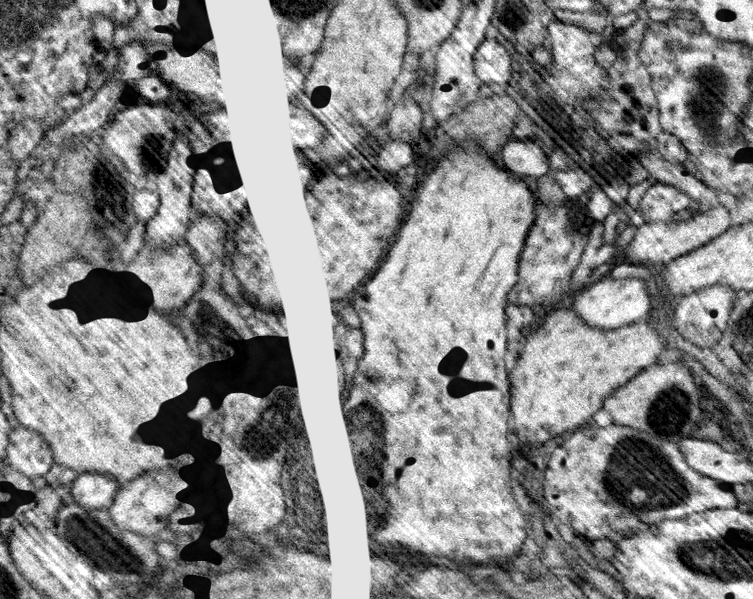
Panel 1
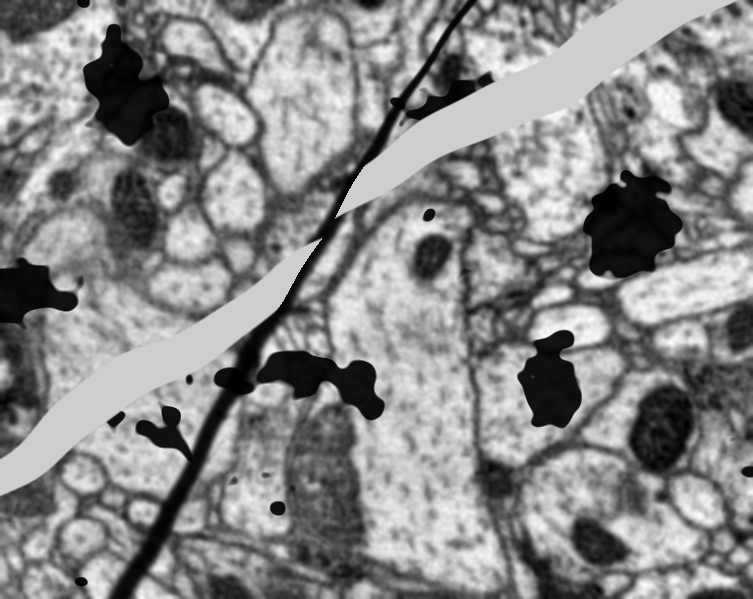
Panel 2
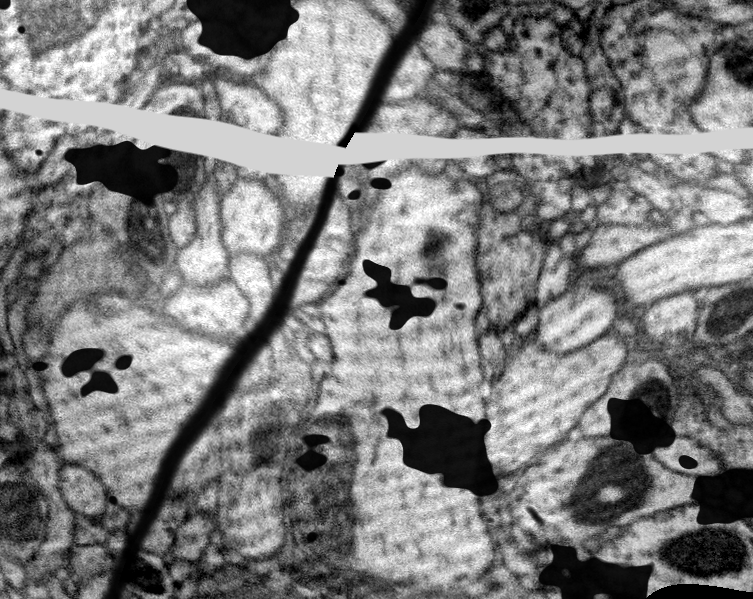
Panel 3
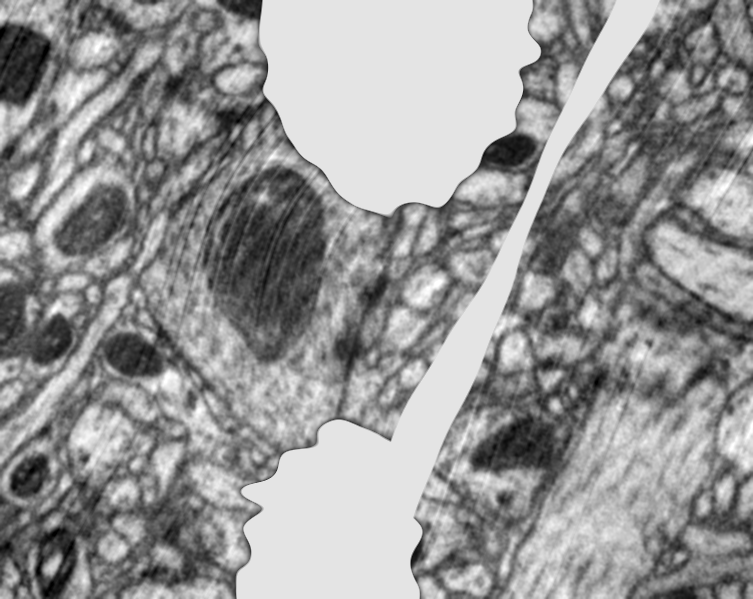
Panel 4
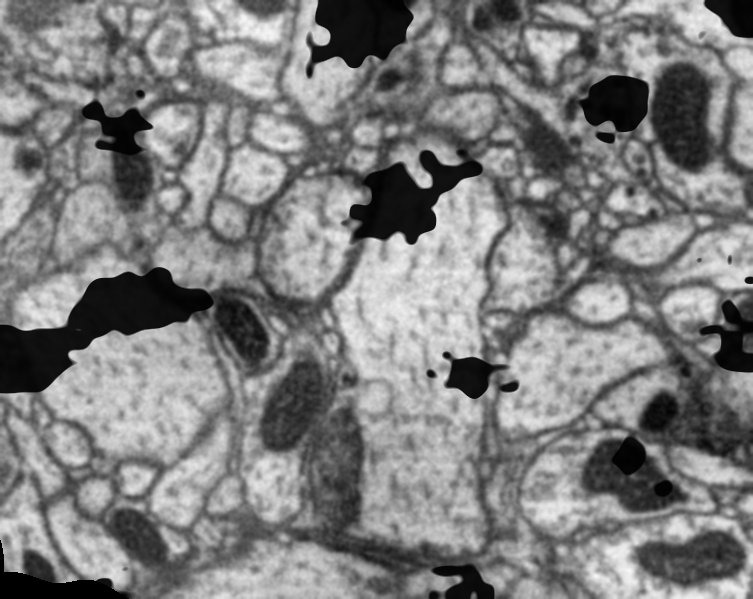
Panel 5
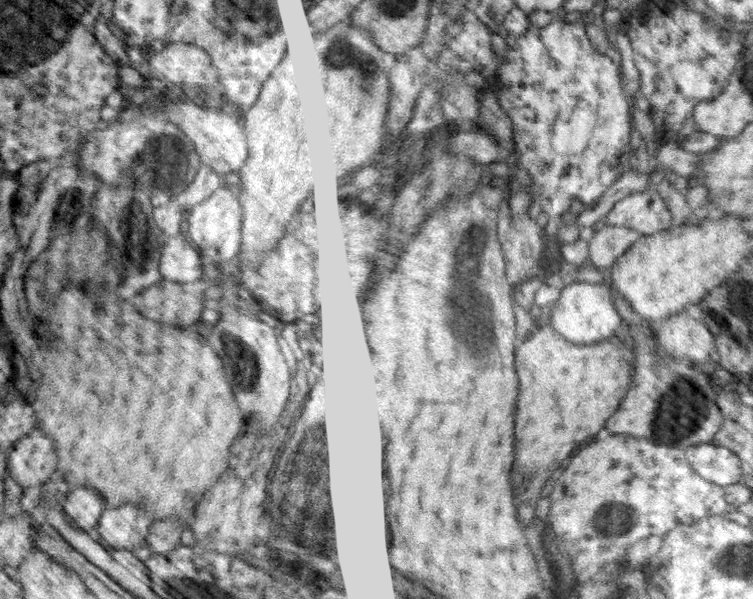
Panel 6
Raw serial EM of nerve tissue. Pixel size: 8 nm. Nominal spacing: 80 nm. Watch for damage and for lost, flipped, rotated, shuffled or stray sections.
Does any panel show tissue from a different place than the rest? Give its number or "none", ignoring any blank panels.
4

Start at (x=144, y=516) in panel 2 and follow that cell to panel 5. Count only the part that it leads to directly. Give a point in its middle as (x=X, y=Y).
(x=133, y=479)

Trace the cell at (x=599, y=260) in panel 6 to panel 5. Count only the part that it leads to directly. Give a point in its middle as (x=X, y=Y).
(x=652, y=245)

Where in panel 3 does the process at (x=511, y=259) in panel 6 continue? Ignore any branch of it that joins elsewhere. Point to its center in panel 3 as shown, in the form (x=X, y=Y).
(x=510, y=267)

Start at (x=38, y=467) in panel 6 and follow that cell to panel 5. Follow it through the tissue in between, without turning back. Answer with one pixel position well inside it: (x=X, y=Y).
(x=71, y=446)

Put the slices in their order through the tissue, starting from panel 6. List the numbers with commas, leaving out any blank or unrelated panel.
6, 2, 3, 1, 5

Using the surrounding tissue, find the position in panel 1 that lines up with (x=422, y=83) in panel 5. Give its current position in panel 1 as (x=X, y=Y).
(x=454, y=78)

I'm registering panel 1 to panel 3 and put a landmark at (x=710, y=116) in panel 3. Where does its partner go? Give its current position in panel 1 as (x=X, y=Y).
(x=745, y=127)

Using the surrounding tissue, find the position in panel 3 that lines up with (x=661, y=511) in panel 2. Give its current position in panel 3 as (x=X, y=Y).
(x=647, y=468)

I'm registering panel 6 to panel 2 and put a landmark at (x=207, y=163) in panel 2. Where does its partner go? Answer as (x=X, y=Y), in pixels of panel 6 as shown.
(x=200, y=188)

